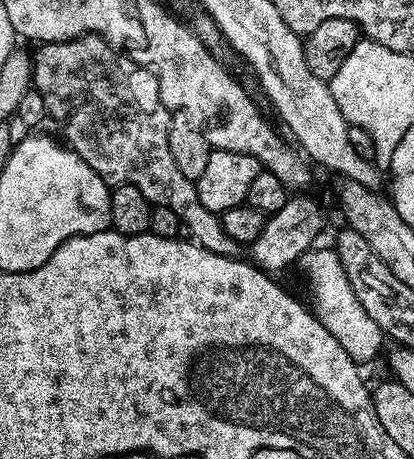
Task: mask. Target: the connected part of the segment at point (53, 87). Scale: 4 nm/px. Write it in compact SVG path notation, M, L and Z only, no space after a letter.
M79 36L73 40L40 44L37 49L32 56L32 83L42 93L47 115L60 123L67 147L79 154L102 177L105 184L138 186L138 190L146 194L153 206L170 206L195 243L214 254L239 257L242 246L234 242L230 234L226 234L220 225L219 215L202 206L194 181L178 170L174 154L170 154L168 131L172 112L160 103L160 87L155 71L151 67L139 68L130 57L120 53L123 51L117 50L101 36Z

